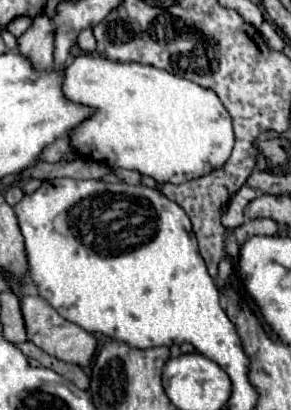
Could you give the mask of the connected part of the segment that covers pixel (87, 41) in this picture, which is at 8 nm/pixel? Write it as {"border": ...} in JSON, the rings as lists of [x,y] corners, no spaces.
{"border":[[[92,30],[80,32],[80,36],[78,36],[78,46],[80,46],[84,52],[88,52],[88,54],[96,54],[96,40],[94,40],[94,36],[92,36]]]}

